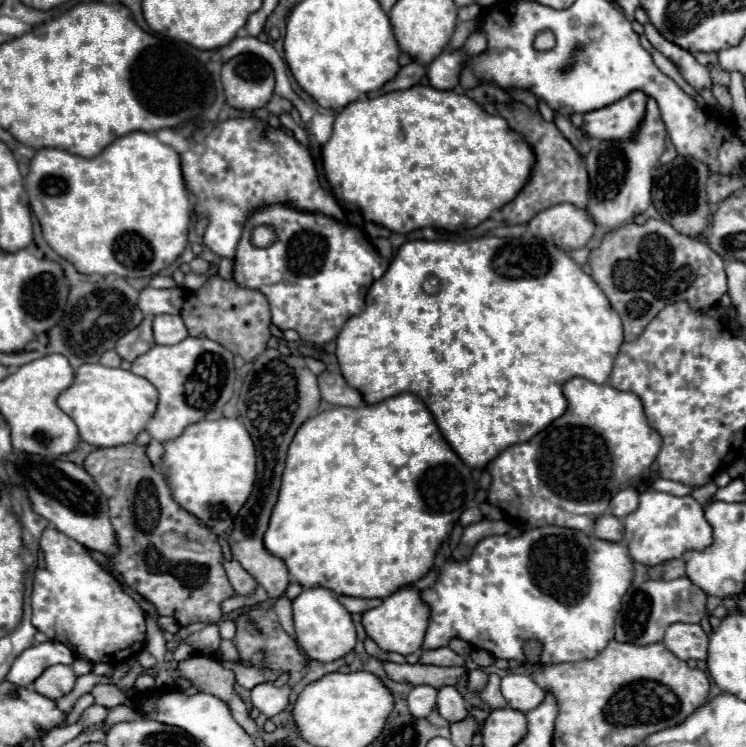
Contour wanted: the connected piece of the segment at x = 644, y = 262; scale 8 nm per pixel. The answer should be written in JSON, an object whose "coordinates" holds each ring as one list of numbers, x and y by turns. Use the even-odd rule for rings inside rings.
{"coordinates":[[648,219,644,225,628,223,604,233,602,245,590,253,588,261,594,281,624,323,626,341,638,339,646,325,670,303,688,301,694,309,706,309,718,305,726,293,724,259,706,241,676,233,664,219]]}

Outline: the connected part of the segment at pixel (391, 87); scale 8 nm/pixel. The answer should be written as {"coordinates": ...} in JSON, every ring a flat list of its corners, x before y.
{"coordinates":[[412,61,406,67,402,67,400,73,396,75,396,79,390,81,388,85,384,85,384,89,380,93,388,93,388,91,396,91,396,89,410,89,412,85,418,85,424,75,426,75,426,65]]}

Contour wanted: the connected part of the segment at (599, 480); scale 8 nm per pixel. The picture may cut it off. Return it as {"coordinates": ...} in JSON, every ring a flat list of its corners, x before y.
{"coordinates":[[574,377,566,381,562,389,568,401,566,413,556,421,552,421,544,431,540,431,530,441,510,445,488,463,486,469,492,475,492,485,488,489,488,503,498,507,506,517,512,517,528,527,558,525,592,535,594,521,596,517,606,513,612,495,616,495,620,487,626,487,630,485,630,481,644,477,648,473,650,465,654,463,660,451,662,437,648,425,642,401,634,393,618,391,606,383,598,385,584,377]]}

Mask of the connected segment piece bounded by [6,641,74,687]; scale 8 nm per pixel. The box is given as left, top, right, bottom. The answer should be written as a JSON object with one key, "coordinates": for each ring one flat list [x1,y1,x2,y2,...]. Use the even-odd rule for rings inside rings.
{"coordinates":[[46,641,40,645,32,645,24,653,20,653,14,665,10,667,6,679,18,687,28,687,42,675,46,667,58,663,72,665,72,661,74,661,74,653,66,645,56,641]]}

